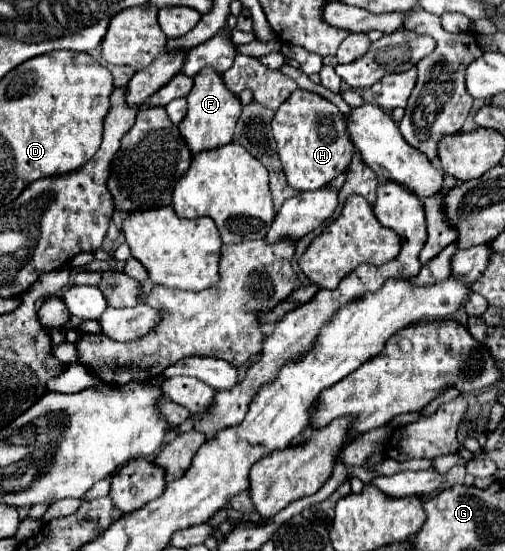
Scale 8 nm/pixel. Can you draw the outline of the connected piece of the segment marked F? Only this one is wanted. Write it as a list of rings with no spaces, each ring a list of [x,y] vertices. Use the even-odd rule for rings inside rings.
[[[206,66],[206,70],[200,70],[194,76],[194,88],[188,94],[188,114],[178,128],[186,138],[192,154],[198,154],[202,150],[220,148],[232,142],[234,126],[240,114],[242,114],[240,98],[236,94],[230,94],[230,90],[226,90],[226,84],[216,70],[210,70],[210,66]]]

